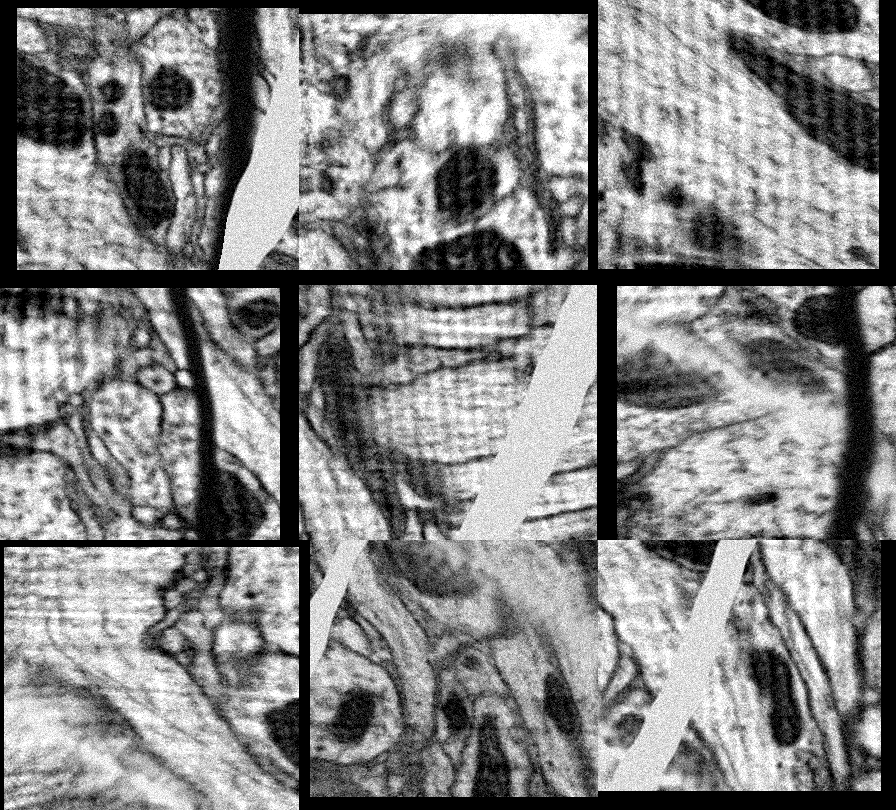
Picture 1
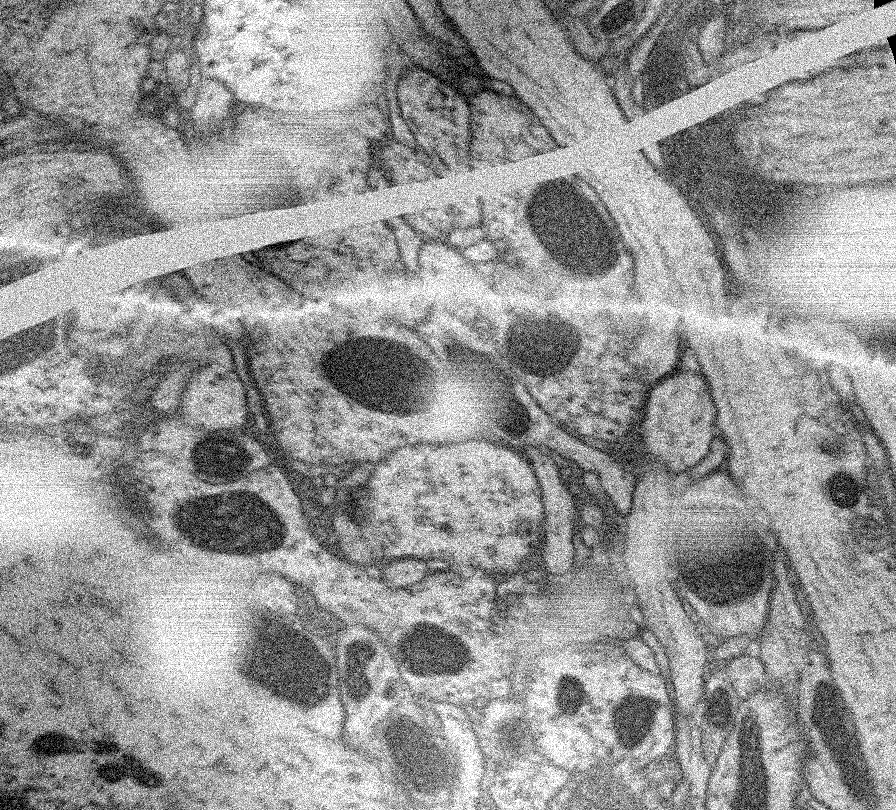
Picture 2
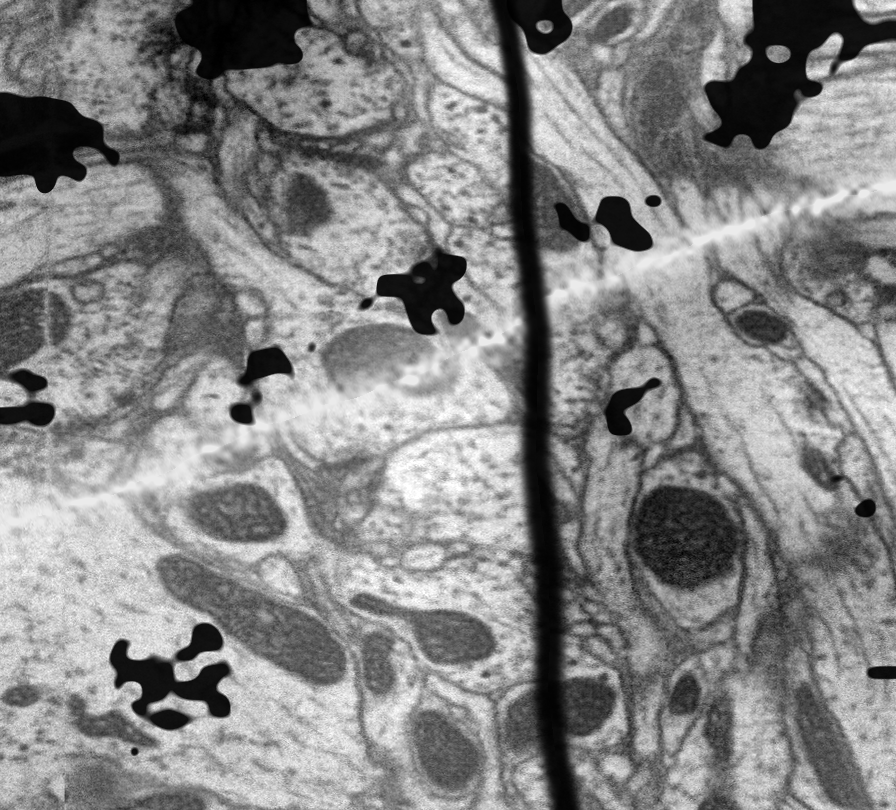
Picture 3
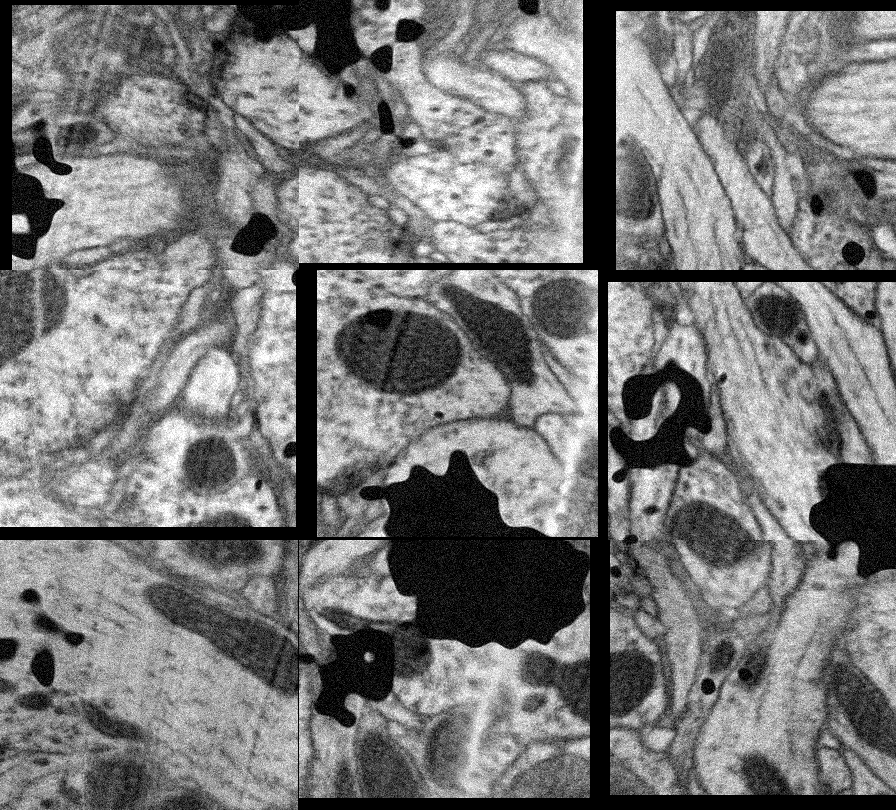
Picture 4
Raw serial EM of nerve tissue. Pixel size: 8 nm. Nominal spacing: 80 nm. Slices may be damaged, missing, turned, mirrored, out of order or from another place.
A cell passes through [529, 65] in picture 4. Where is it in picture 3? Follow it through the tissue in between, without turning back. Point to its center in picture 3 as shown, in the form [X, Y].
[493, 55]

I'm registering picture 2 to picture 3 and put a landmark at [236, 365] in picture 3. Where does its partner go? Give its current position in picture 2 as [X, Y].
[243, 369]

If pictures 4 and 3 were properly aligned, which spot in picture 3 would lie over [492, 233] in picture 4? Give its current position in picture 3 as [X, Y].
[503, 240]

